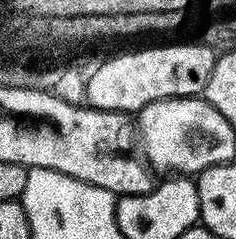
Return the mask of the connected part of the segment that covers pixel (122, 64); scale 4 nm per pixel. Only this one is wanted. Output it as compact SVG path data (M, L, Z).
M201 43L162 45L159 49L126 53L123 57L114 57L104 62L94 74L89 74L85 100L89 108L100 109L104 113L134 115L157 101L180 97L197 98L210 80L215 60L215 50Z

